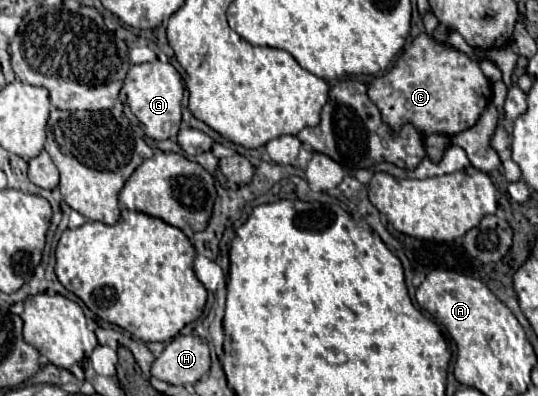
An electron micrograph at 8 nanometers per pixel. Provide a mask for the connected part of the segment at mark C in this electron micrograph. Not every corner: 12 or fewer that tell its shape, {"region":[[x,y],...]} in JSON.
{"region":[[422,32],[368,84],[382,122],[426,138],[472,128],[492,100],[480,66]]}

